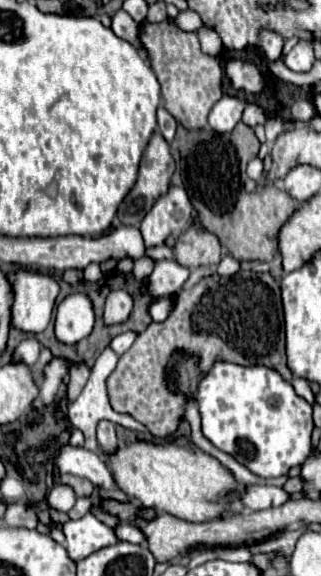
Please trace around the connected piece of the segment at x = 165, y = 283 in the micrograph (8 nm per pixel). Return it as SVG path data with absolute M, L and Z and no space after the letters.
M157 261L149 277L149 291L153 297L171 295L181 291L187 279L189 279L189 271L181 267L177 261Z

